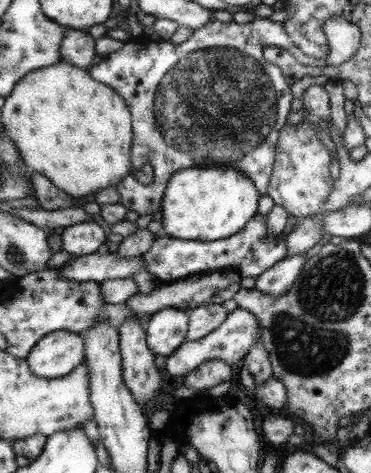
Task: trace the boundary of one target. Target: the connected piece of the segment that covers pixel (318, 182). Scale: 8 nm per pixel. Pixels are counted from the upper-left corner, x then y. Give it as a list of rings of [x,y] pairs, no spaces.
[[[306,121],[285,125],[280,132],[280,142],[276,145],[273,172],[267,194],[275,205],[283,207],[295,218],[314,216],[326,207],[334,181],[330,177],[330,153],[318,141],[316,129]]]

